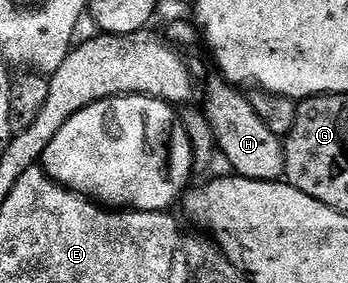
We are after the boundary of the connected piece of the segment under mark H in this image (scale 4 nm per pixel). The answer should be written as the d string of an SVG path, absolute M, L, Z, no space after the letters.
M229 83L214 84L206 94L206 121L214 131L217 151L231 164L233 171L253 180L277 180L286 171L286 153L283 141L261 120L247 97Z

